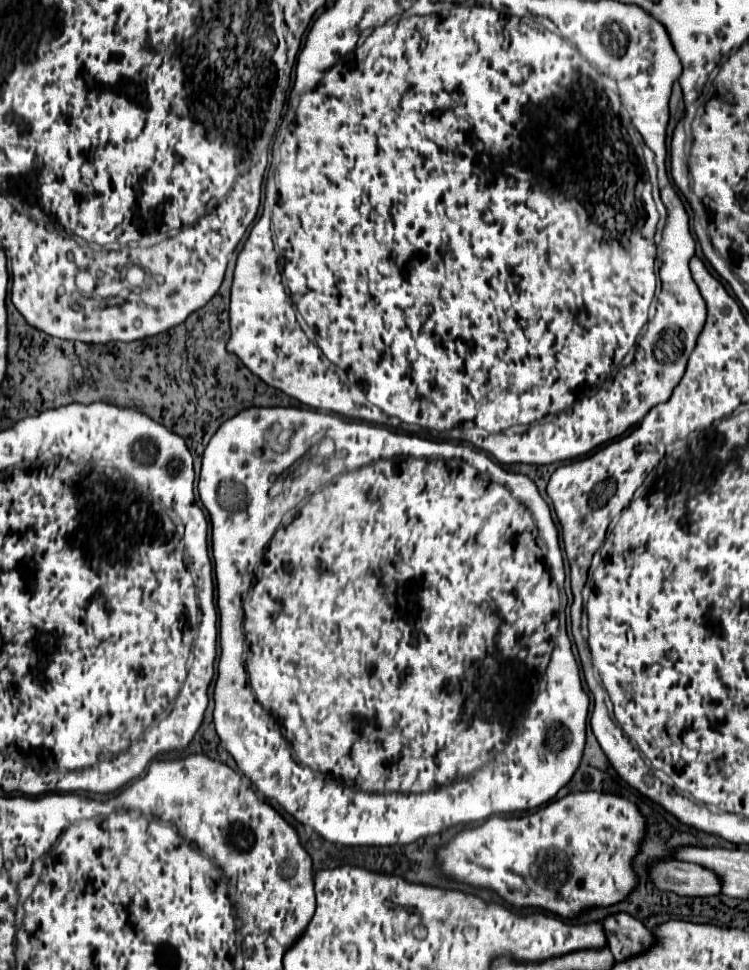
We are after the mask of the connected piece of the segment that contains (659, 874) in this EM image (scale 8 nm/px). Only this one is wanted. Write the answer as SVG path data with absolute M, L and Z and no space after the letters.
M681 860L657 862L651 868L651 880L659 890L669 890L679 896L717 896L721 892L721 878L713 870L693 862L681 862Z

